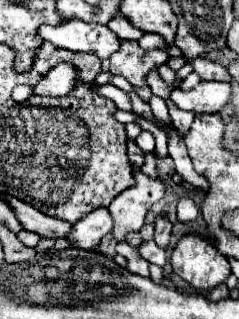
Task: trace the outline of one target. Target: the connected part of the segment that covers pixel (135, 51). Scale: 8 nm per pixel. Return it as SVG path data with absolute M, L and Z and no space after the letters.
M120 41L120 49L110 57L110 73L122 75L130 81L142 101L150 101L150 87L146 75L160 65L158 51L144 51L136 41Z

